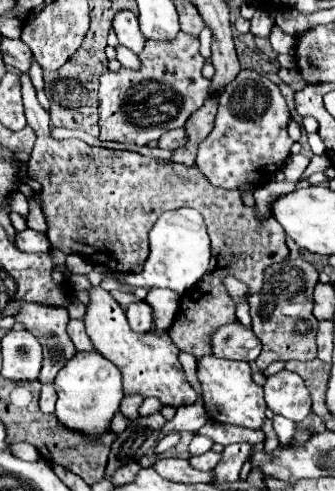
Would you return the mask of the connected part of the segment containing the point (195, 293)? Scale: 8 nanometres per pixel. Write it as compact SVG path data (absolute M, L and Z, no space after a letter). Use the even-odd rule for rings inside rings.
M21 75L21 85L27 125L37 133L29 159L29 173L41 185L43 213L49 223L47 237L53 249L65 255L77 253L105 267L107 261L111 261L111 269L129 273L145 263L149 255L149 229L163 211L193 207L203 215L213 249L211 267L205 277L181 297L181 307L171 327L171 339L181 351L193 353L195 357L211 353L209 333L237 319L235 303L221 283L223 277L233 275L249 285L249 295L257 293L263 285L265 267L289 257L281 225L275 219L257 221L255 207L245 207L239 191L213 187L197 167L157 161L133 151L91 147L79 139L57 141L49 137L49 113L39 105L29 75Z

